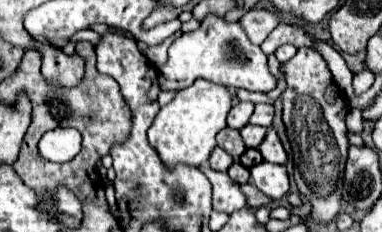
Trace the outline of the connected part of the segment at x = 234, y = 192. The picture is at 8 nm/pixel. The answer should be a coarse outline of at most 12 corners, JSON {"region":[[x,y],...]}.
{"region":[[202,167],[212,183],[212,209],[234,213],[246,207],[240,185],[228,173]]}

